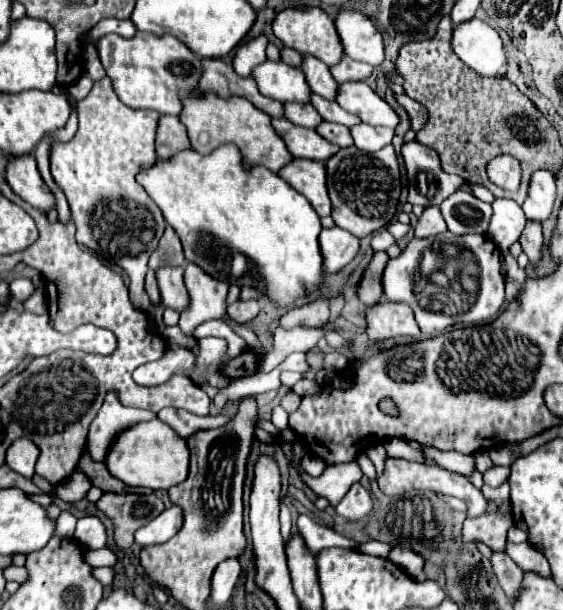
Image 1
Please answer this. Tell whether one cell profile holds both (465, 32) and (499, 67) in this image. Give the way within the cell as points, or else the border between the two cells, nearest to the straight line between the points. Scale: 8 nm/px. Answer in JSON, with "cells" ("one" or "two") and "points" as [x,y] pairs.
{"cells":"one","points":[[485,47]]}

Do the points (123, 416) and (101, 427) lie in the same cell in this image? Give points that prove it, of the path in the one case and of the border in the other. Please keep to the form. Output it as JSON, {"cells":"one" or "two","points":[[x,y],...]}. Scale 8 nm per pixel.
{"cells":"one","points":[[111,416]]}

